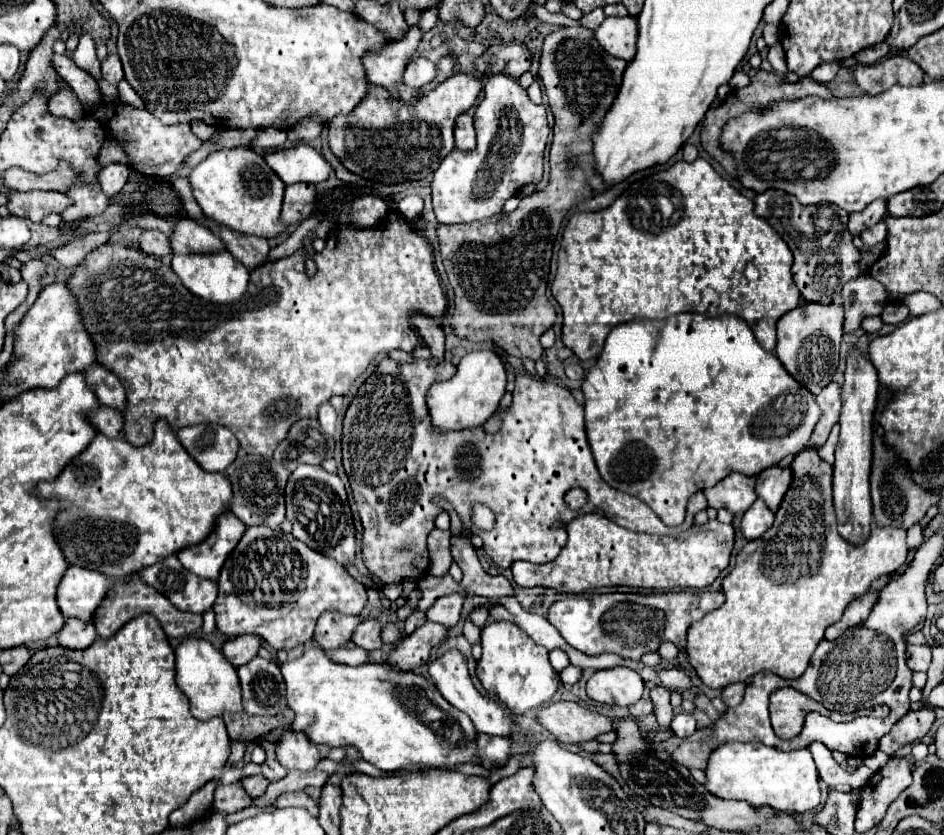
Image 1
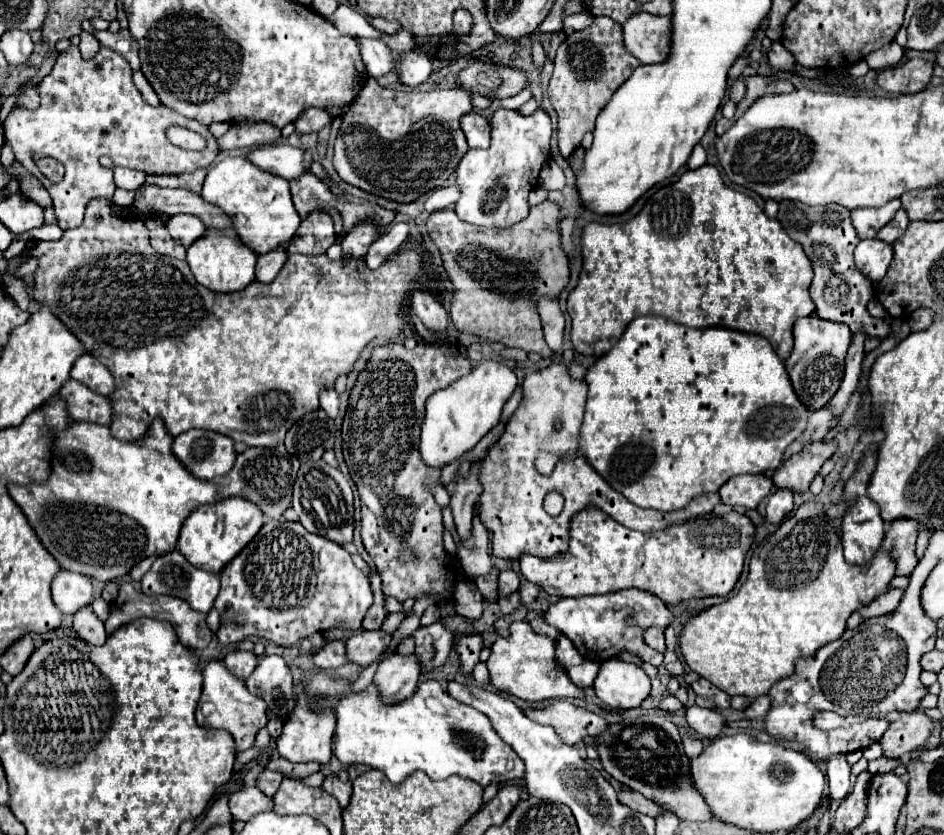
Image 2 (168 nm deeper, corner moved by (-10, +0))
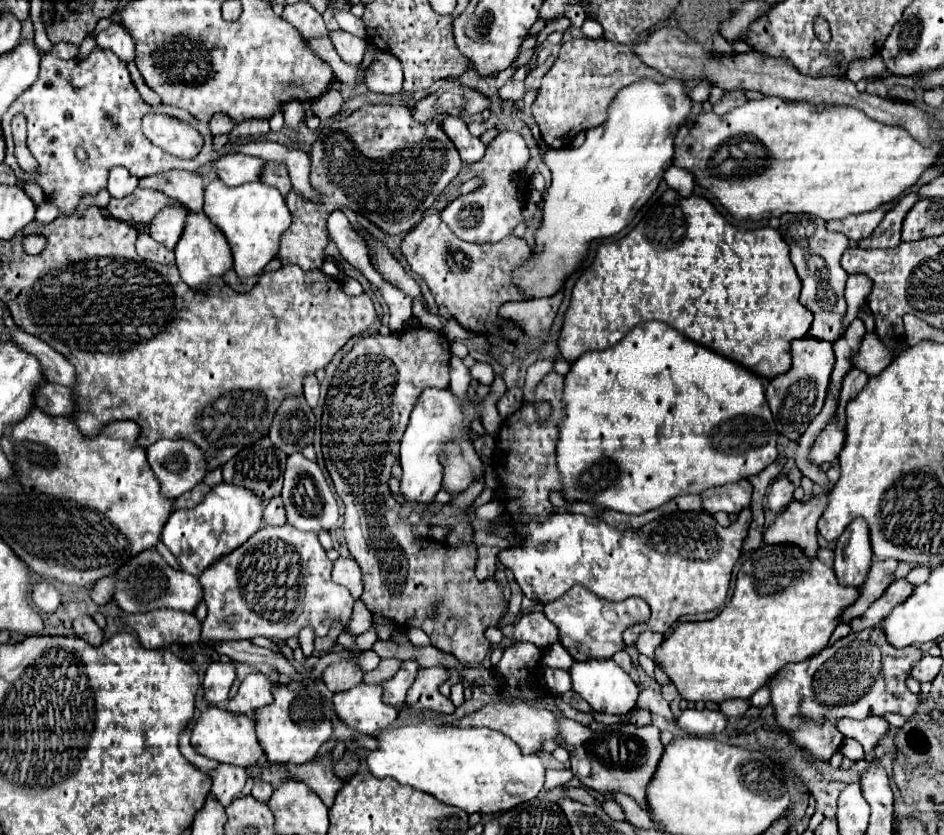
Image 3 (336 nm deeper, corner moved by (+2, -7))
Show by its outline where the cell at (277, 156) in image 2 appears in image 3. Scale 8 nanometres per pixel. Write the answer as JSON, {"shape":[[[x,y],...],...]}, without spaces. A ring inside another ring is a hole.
{"shape":[[[229,153],[229,155],[223,155],[217,161],[213,161],[211,169],[227,187],[237,187],[237,185],[243,185],[249,181],[257,181],[263,165],[265,165],[263,159]]]}

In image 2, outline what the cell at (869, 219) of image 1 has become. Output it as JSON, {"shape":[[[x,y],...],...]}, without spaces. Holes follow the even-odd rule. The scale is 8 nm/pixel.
{"shape":[[[891,200],[881,208],[863,208],[863,210],[859,208],[851,212],[851,220],[861,238],[873,238],[879,232],[879,228],[883,228],[895,216],[899,208],[901,208],[899,200]]]}

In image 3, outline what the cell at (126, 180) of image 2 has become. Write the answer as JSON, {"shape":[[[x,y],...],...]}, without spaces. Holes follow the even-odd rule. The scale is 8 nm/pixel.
{"shape":[[[113,167],[109,171],[109,181],[107,181],[107,191],[111,197],[125,197],[137,187],[137,177],[131,175],[125,167]]]}

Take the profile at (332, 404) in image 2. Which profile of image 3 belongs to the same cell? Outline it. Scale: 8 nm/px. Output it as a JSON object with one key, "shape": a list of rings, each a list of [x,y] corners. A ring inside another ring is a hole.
{"shape":[[[307,375],[303,379],[303,395],[305,395],[305,399],[311,407],[317,405],[317,401],[319,401],[319,381],[317,381],[315,375]]]}

